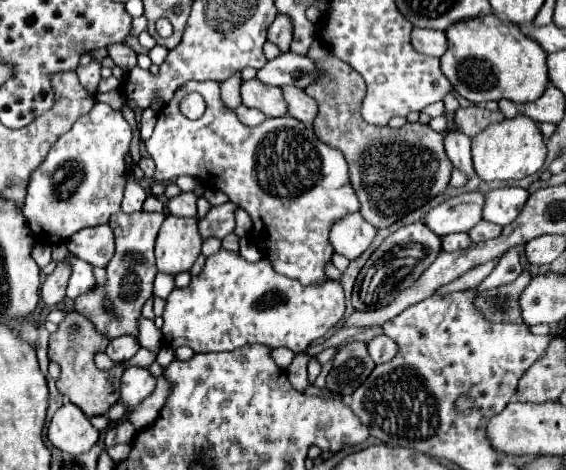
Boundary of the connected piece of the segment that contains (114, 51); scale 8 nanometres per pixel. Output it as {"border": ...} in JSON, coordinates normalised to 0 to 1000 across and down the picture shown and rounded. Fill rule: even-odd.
{"border":[[[201,94],[191,98],[191,119],[205,132],[205,140],[212,140],[219,153],[233,149],[240,140],[240,111],[223,98],[223,94]]]}

